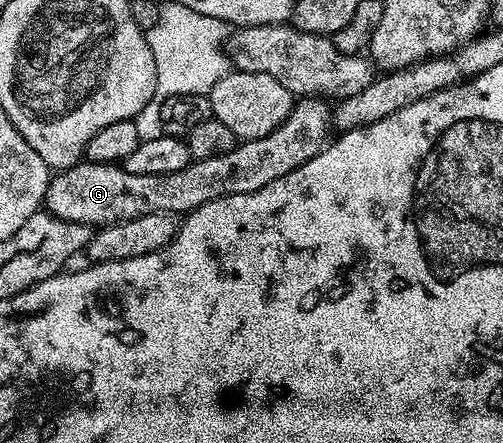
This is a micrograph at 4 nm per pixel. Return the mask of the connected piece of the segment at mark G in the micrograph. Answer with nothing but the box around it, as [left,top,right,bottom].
[44,97,333,228]

